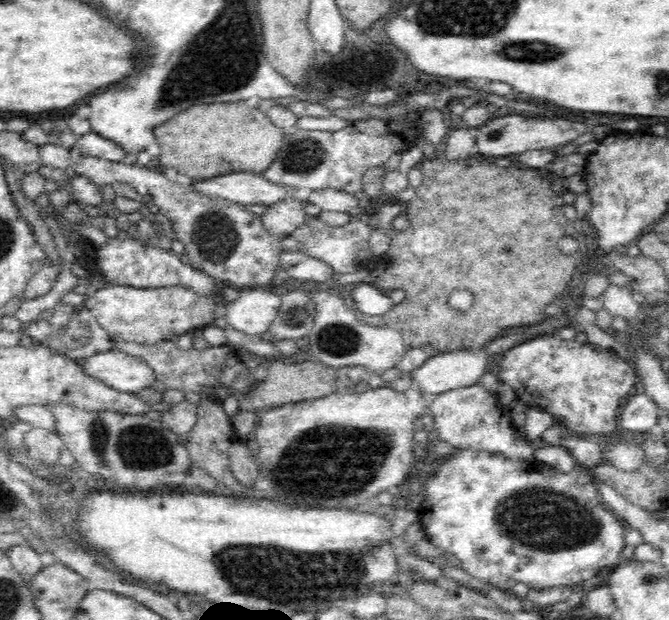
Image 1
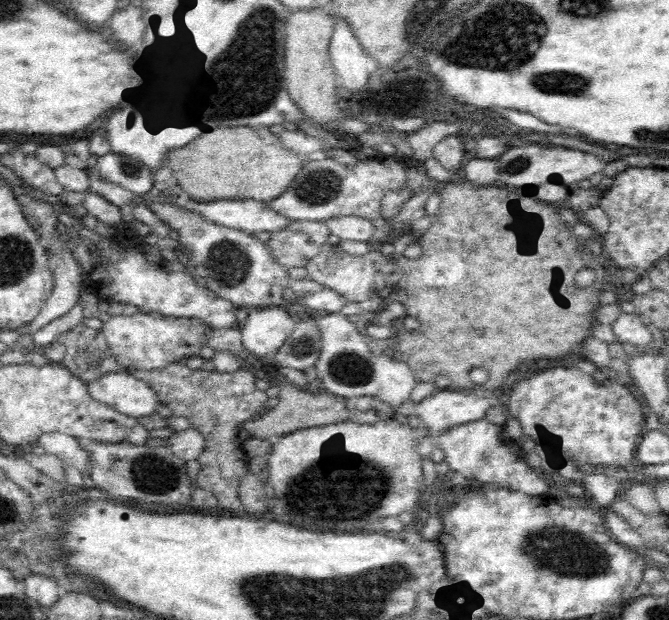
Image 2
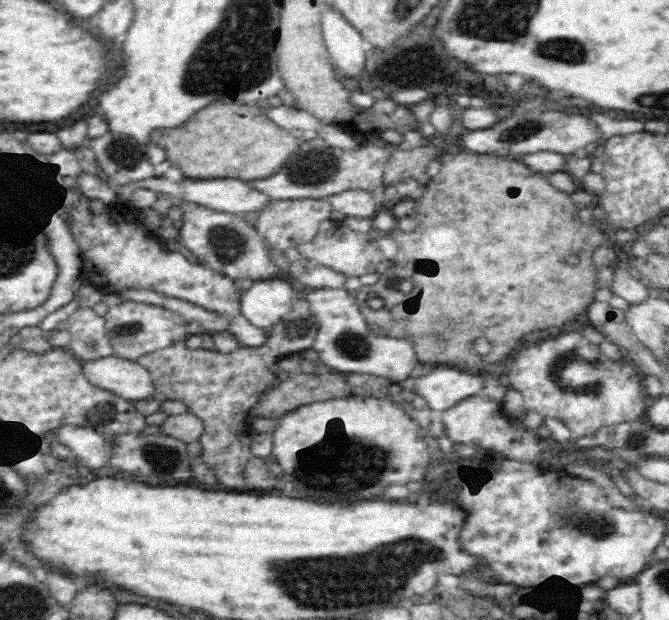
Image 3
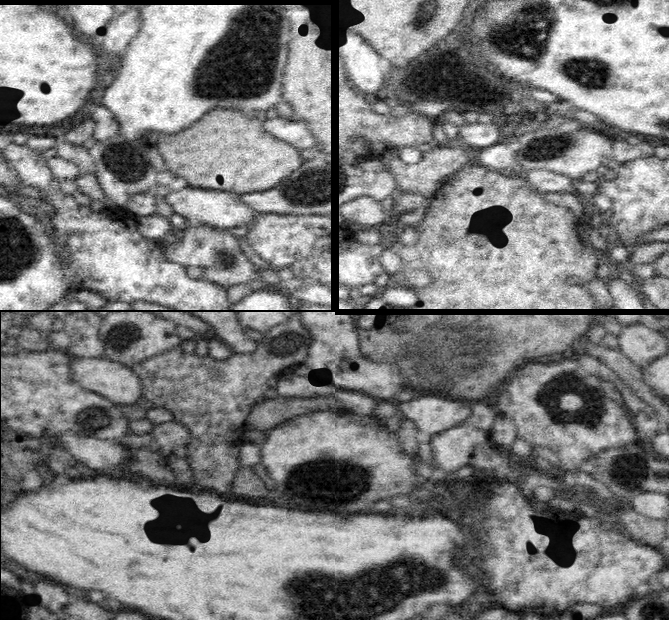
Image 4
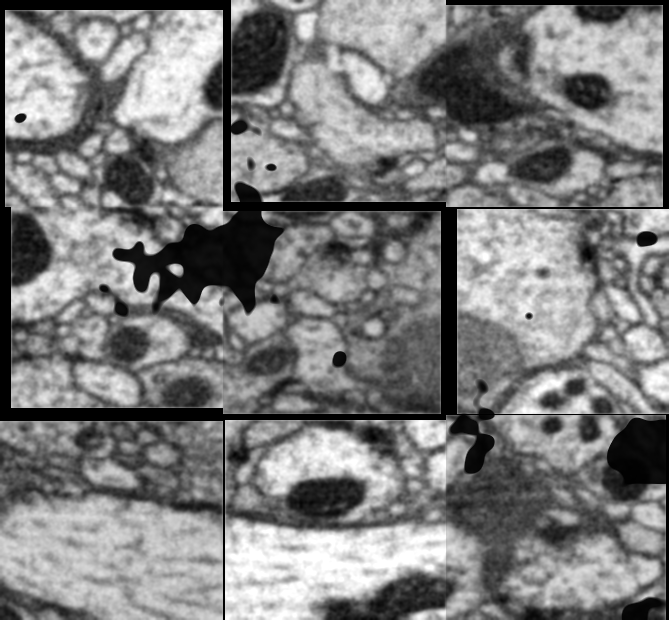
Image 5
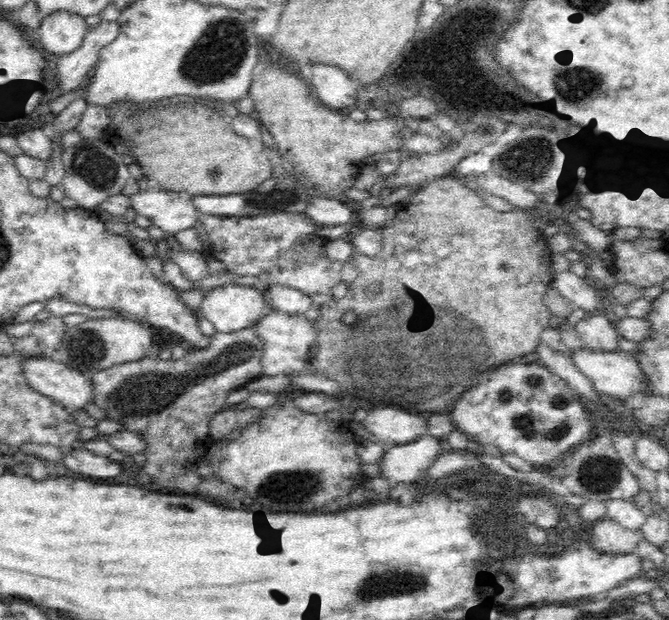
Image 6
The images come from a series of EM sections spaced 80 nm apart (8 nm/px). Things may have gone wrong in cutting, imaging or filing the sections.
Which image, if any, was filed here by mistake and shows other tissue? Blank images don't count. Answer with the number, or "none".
none

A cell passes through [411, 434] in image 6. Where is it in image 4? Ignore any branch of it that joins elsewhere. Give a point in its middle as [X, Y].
[432, 415]

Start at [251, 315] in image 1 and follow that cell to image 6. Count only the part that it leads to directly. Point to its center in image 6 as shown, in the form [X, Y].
[230, 307]

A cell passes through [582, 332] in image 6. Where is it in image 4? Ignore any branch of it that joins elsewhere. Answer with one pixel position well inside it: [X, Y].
[641, 344]

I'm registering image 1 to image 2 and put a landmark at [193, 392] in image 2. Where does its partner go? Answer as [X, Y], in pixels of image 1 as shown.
[179, 366]

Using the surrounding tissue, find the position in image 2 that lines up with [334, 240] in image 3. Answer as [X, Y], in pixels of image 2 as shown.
[334, 264]

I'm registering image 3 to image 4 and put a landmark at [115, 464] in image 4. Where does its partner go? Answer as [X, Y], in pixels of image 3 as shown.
[122, 460]

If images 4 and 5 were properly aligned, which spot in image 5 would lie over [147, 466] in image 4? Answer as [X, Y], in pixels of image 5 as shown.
[145, 484]

